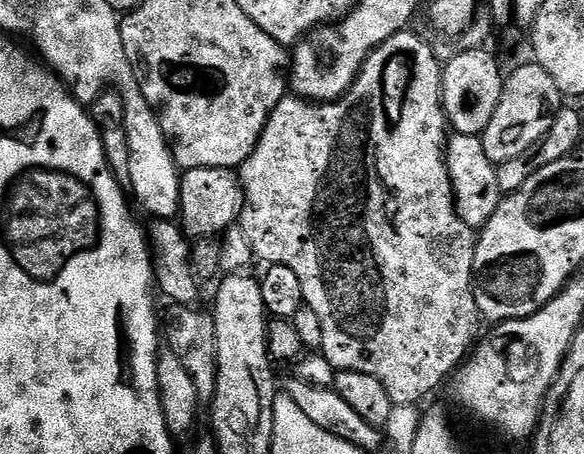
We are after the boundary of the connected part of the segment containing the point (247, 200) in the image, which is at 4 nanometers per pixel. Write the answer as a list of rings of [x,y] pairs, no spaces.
[[[410,29],[397,31],[388,37],[388,41],[381,43],[364,61],[350,90],[345,91],[339,99],[316,103],[309,99],[299,99],[293,93],[283,95],[276,109],[272,109],[256,149],[236,171],[238,181],[242,184],[240,225],[244,229],[244,237],[248,237],[248,245],[252,245],[255,260],[262,262],[263,259],[266,265],[288,265],[288,269],[300,277],[305,306],[311,307],[319,315],[320,325],[324,325],[320,354],[331,363],[335,372],[355,371],[376,377],[380,385],[388,389],[388,397],[396,405],[418,403],[425,395],[432,394],[445,379],[447,382],[480,335],[480,316],[472,290],[476,231],[461,219],[454,207],[450,174],[446,168],[448,124],[442,108],[443,64],[440,59],[438,63],[433,49],[412,32]]]

